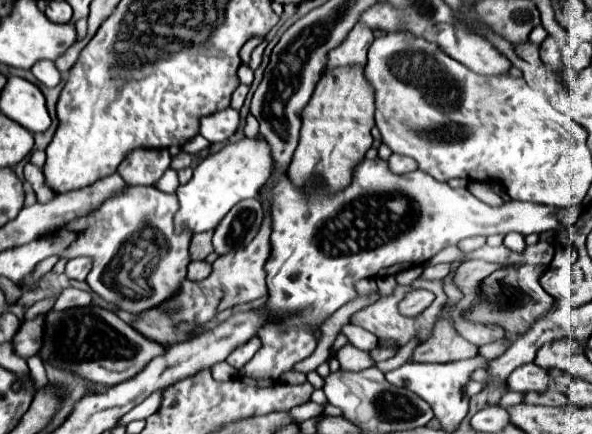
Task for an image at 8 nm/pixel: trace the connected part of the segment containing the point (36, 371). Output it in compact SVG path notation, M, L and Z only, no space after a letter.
M38 355L30 357L30 377L32 377L36 391L40 391L44 387L44 365L42 365Z

